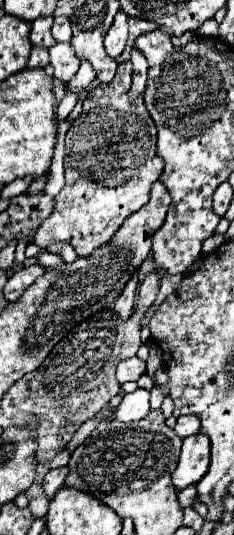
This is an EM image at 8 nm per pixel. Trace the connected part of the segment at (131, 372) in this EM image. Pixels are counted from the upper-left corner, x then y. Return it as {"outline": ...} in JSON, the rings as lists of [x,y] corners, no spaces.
{"outline":[[[139,357],[125,359],[125,361],[121,361],[117,365],[117,379],[119,379],[119,383],[137,381],[143,373],[145,373],[145,361],[139,359]]]}

